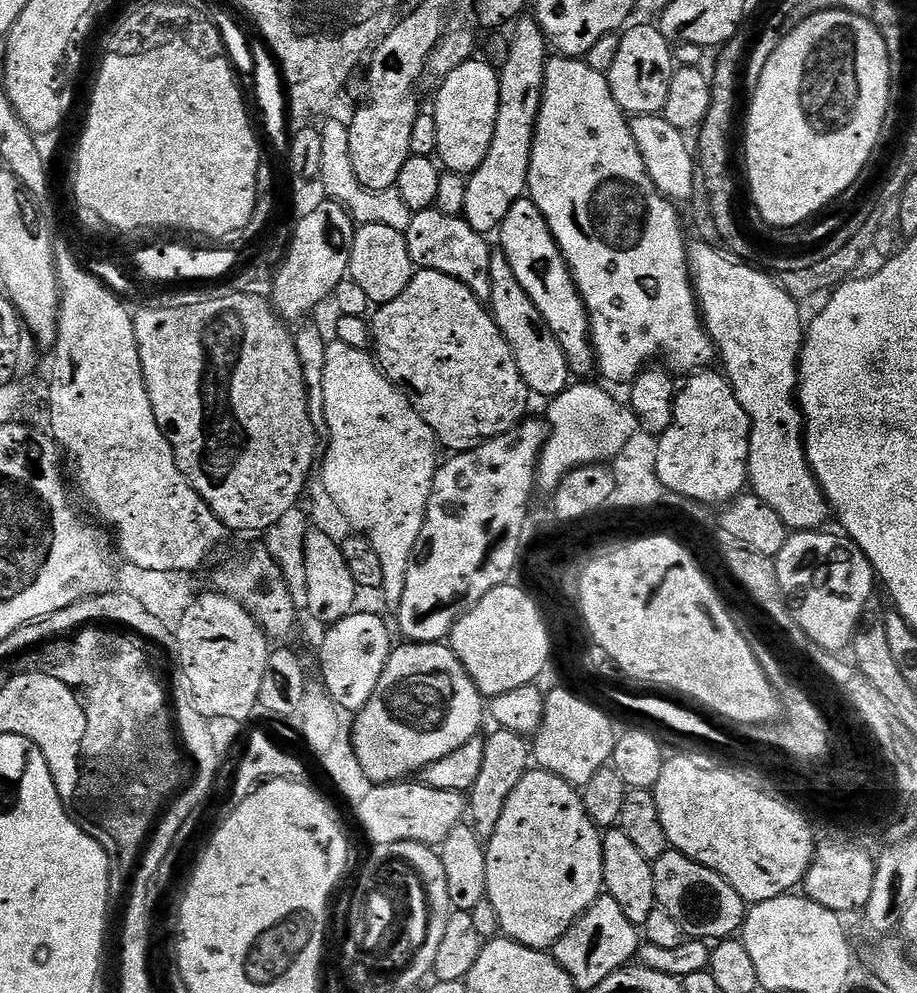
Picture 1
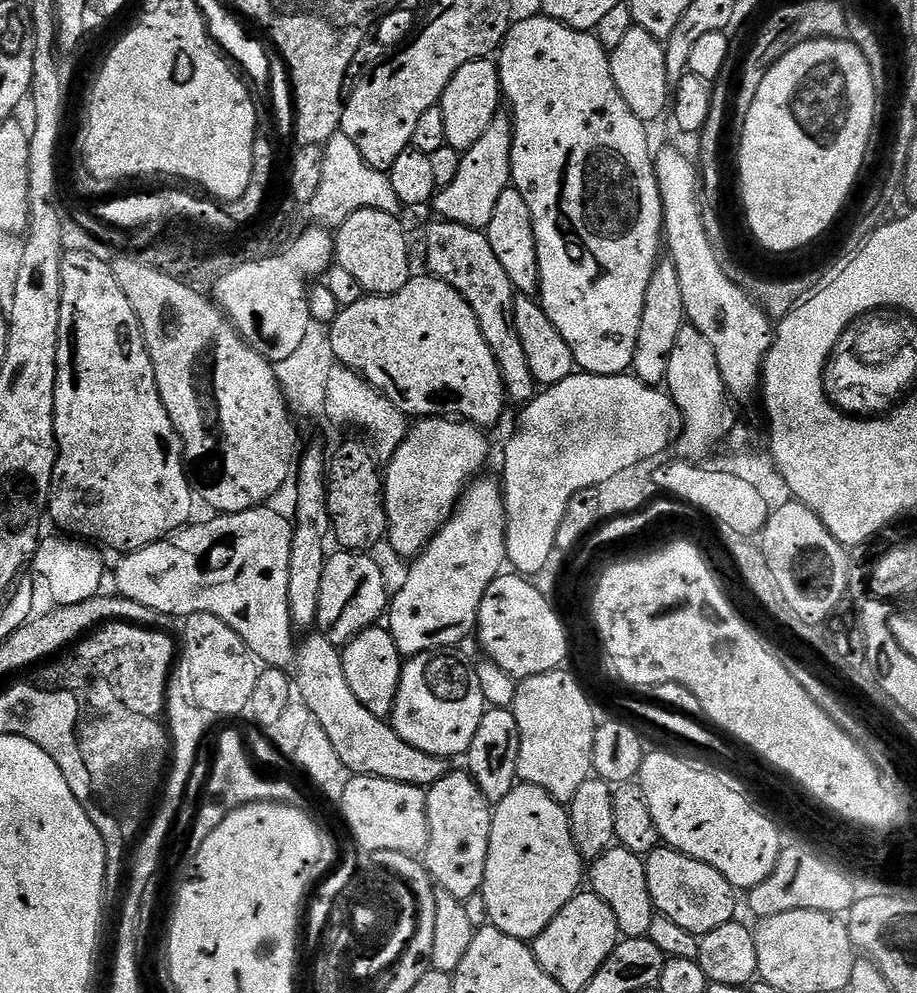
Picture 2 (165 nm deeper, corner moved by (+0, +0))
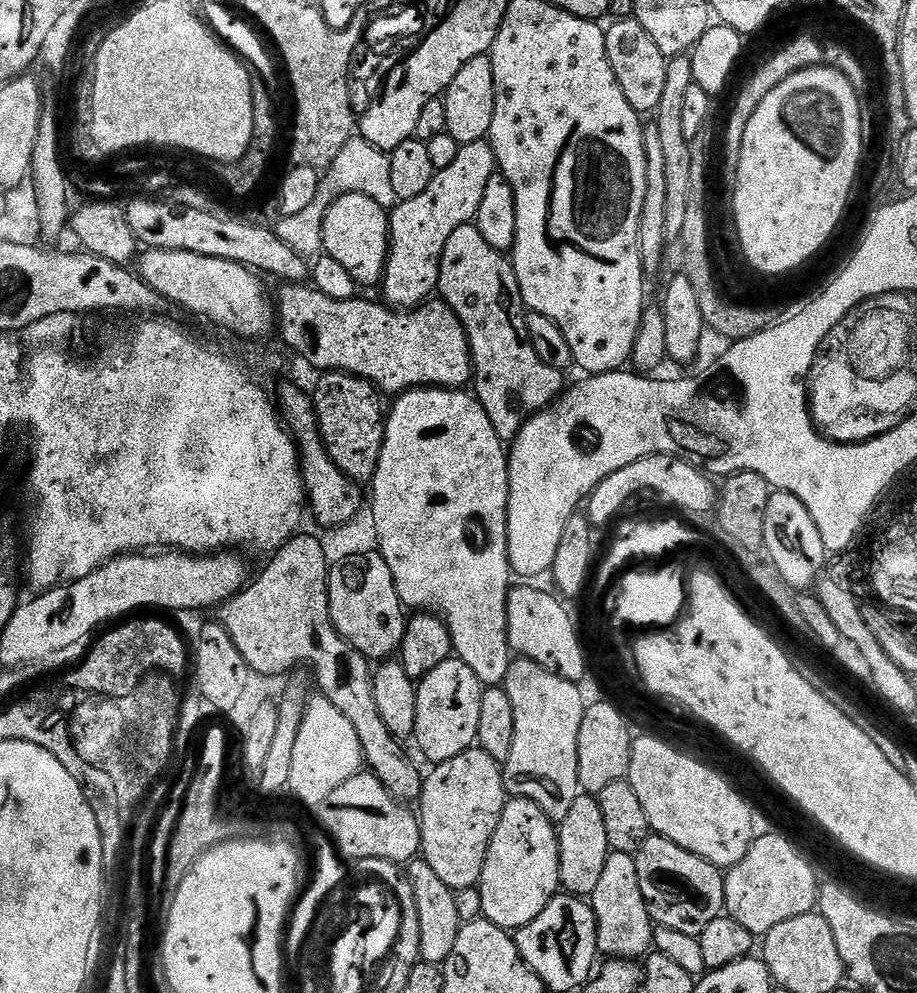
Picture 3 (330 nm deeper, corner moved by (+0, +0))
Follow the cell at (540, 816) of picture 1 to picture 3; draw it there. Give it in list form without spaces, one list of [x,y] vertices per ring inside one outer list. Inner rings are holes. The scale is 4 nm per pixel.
[[[512,798],[505,803],[502,818],[498,818],[498,830],[494,830],[494,838],[490,842],[490,850],[486,854],[486,866],[482,866],[482,878],[478,885],[482,894],[483,919],[494,922],[499,928],[515,930],[526,926],[526,922],[534,922],[542,910],[561,891],[558,874],[558,838],[557,825],[534,802]]]

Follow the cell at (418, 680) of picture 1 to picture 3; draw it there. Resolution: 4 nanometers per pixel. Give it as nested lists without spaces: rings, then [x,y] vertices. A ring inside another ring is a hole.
[[[450,658],[442,666],[434,666],[430,674],[418,681],[418,718],[414,743],[433,765],[446,762],[476,744],[478,734],[478,709],[482,707],[485,685],[480,683],[478,674],[466,666],[466,662]]]

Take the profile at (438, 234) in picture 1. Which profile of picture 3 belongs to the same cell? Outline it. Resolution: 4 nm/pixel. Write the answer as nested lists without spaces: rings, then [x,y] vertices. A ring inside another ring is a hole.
[[[475,223],[458,226],[458,230],[450,234],[450,239],[447,240],[440,255],[438,292],[444,303],[450,306],[450,310],[454,310],[468,335],[476,399],[484,407],[486,414],[490,414],[490,422],[494,425],[494,430],[498,430],[498,438],[505,442],[515,440],[531,416],[547,408],[561,392],[565,391],[566,383],[564,384],[565,373],[559,368],[546,366],[546,362],[538,358],[538,353],[530,342],[524,299],[512,269],[511,259],[505,253],[494,250],[494,246],[490,246],[490,242],[482,238]]]

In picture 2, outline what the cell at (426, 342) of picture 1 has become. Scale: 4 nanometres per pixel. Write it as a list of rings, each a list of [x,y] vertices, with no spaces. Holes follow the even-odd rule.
[[[413,275],[394,294],[366,294],[354,306],[341,308],[338,318],[327,329],[335,359],[359,374],[408,418],[442,416],[467,420],[478,428],[491,430],[503,418],[504,404],[509,403],[498,362],[490,346],[486,346],[486,338],[482,338],[482,326],[478,326],[470,302],[437,276],[423,275]]]

